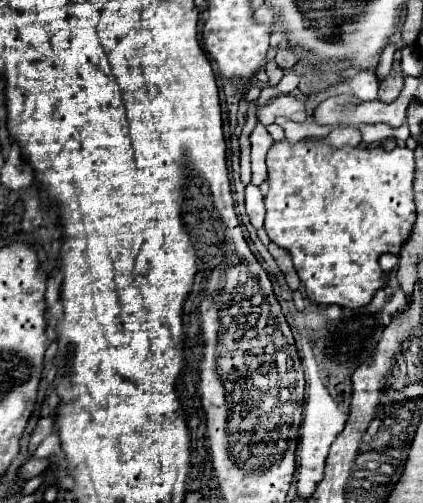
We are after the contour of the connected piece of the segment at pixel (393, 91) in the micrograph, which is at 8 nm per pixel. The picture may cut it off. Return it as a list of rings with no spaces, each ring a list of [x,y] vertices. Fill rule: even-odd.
[[[400,52],[394,54],[394,70],[380,80],[380,90],[378,90],[378,100],[382,102],[394,102],[404,86],[404,72],[400,72]]]

